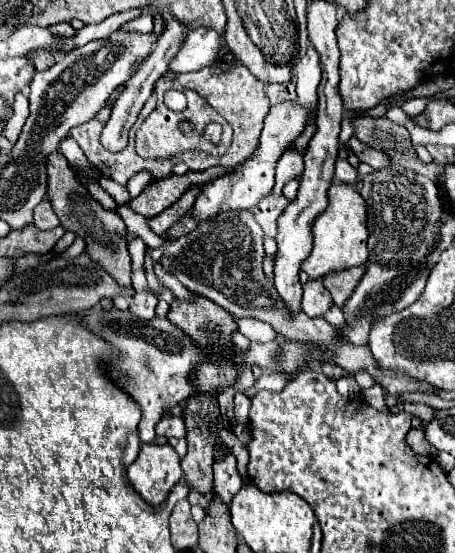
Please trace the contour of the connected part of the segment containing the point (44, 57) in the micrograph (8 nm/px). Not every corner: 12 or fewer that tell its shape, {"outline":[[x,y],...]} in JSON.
{"outline":[[49,49],[33,51],[31,59],[37,71],[45,71],[55,63]]}

